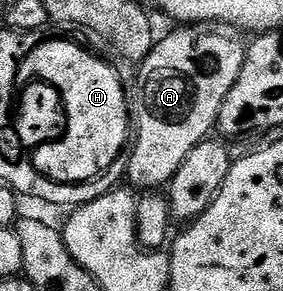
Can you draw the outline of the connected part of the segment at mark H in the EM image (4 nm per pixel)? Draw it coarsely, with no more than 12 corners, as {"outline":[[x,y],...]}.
{"outline":[[68,40],[41,41],[17,81],[58,89],[60,138],[31,155],[51,182],[111,169],[130,138],[117,72]]}

